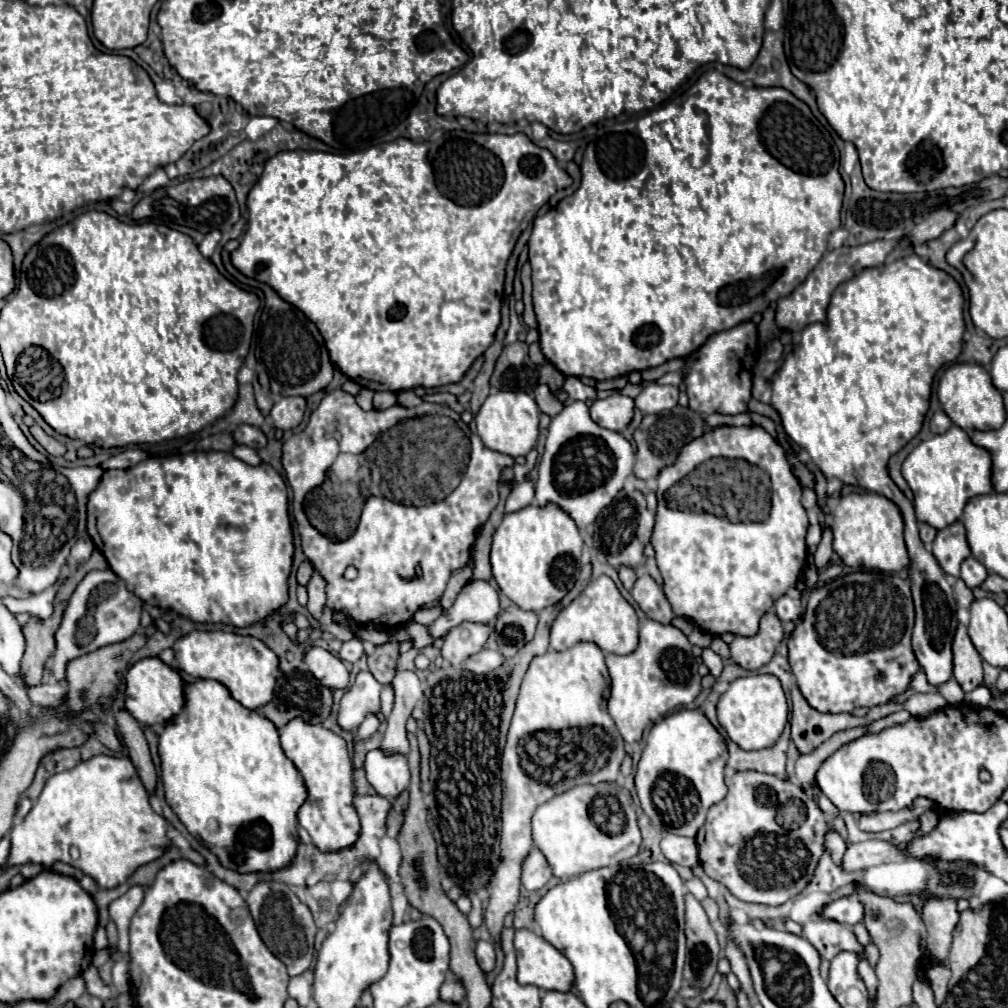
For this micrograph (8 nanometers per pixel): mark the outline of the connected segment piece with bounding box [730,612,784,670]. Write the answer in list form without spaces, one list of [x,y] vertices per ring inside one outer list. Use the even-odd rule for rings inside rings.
[[[766,612],[760,620],[760,632],[752,638],[736,636],[730,644],[730,656],[744,670],[758,670],[768,664],[776,652],[776,646],[782,642],[784,630],[780,618],[774,612]]]

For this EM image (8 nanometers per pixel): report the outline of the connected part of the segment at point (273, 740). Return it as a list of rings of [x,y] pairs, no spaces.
[[[198,680],[186,686],[186,708],[164,726],[158,750],[162,758],[166,802],[188,832],[198,838],[224,868],[238,874],[278,872],[284,864],[288,864],[288,860],[292,860],[292,856],[296,856],[300,842],[296,812],[308,798],[308,788],[304,788],[300,770],[284,756],[278,728],[268,718],[236,702],[220,682]]]

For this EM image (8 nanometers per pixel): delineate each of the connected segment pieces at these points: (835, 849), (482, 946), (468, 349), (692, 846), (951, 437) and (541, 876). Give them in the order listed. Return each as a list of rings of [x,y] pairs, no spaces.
[[[830,830],[830,834],[826,836],[826,850],[830,852],[832,860],[834,860],[838,866],[842,864],[842,858],[844,858],[846,848],[848,848],[848,844],[840,838],[840,834],[834,832],[834,830]]]
[[[478,940],[476,942],[476,958],[478,958],[478,964],[484,972],[490,972],[496,964],[496,952],[494,952],[494,946],[492,942],[486,942],[486,940]]]
[[[454,130],[446,132],[446,136],[436,142],[412,142],[398,138],[396,142],[378,144],[348,156],[304,150],[280,152],[266,162],[260,180],[248,194],[248,228],[238,250],[232,252],[232,264],[244,276],[272,286],[282,300],[288,300],[292,306],[300,308],[324,336],[324,346],[328,348],[332,366],[362,388],[370,388],[374,392],[404,392],[418,386],[438,388],[460,382],[470,370],[472,362],[492,344],[501,322],[506,262],[514,250],[514,244],[530,220],[534,220],[536,212],[550,200],[550,196],[571,184],[571,177],[558,168],[556,158],[548,150],[536,146],[526,134],[504,136]]]
[[[666,834],[662,838],[660,848],[662,848],[662,854],[672,864],[680,864],[680,866],[688,866],[688,868],[694,868],[696,864],[700,864],[700,860],[698,860],[698,846],[696,846],[694,838]]]
[[[950,426],[944,434],[920,442],[904,460],[902,476],[914,494],[916,518],[936,530],[960,520],[968,500],[992,492],[990,454],[972,444],[968,434],[958,426]]]
[[[532,848],[532,852],[524,858],[522,864],[522,886],[526,890],[540,890],[546,886],[546,882],[552,878],[552,870],[544,858],[544,854],[538,848]]]

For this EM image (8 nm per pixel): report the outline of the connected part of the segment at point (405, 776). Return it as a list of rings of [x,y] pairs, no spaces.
[[[372,750],[364,762],[366,778],[384,798],[396,800],[408,786],[410,772],[404,756],[384,756],[382,750]]]

